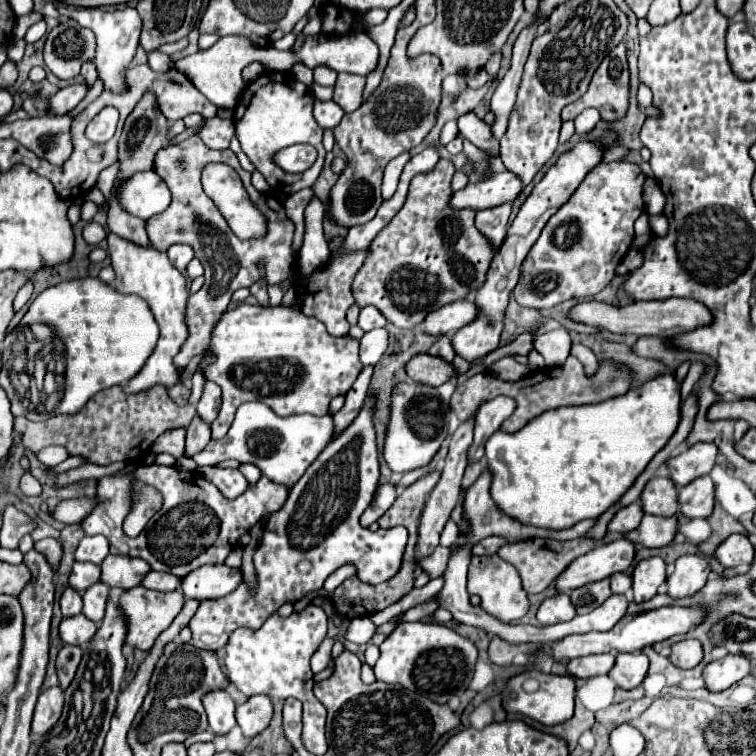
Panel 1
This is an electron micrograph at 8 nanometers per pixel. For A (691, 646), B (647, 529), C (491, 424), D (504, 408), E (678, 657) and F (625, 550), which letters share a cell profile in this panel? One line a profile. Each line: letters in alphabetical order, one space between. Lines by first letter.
A E
B
C D
F

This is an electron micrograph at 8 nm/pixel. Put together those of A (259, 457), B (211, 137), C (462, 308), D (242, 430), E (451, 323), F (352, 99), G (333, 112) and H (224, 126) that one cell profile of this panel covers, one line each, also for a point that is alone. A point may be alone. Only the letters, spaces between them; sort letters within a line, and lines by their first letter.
A D
B H
C E
F
G

